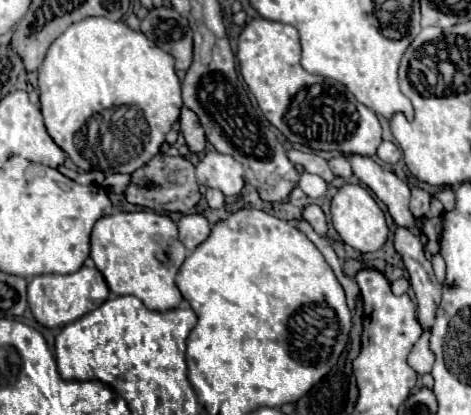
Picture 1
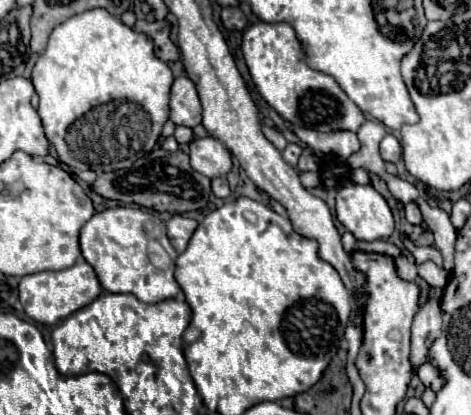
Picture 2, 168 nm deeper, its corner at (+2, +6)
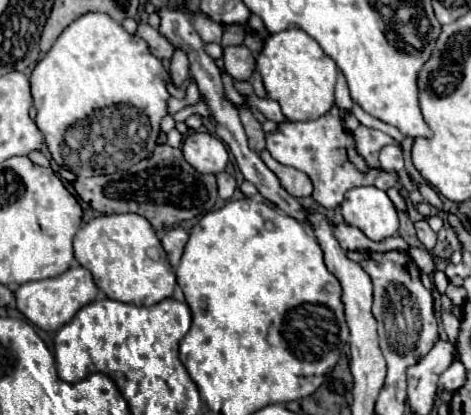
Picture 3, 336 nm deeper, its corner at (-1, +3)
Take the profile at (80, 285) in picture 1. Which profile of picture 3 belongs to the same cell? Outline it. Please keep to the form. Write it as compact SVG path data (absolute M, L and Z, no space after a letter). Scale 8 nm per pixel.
M78 265L58 277L30 281L30 283L20 285L16 291L16 305L28 317L28 321L32 321L32 325L36 325L38 329L56 331L62 325L66 325L76 315L78 309L92 303L96 299L96 295L98 295L98 287L92 279L92 273L88 273L88 269Z

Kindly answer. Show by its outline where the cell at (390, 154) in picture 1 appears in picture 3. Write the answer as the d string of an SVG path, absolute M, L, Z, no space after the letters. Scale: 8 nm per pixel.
M386 145L380 151L380 163L384 171L402 171L404 169L404 159L402 159L402 149L398 145Z

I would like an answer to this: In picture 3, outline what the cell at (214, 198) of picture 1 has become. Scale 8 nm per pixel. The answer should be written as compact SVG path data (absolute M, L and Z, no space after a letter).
M222 171L222 173L216 175L216 179L218 179L218 195L220 195L220 199L230 199L234 195L234 191L236 191L234 177L228 175L226 171Z

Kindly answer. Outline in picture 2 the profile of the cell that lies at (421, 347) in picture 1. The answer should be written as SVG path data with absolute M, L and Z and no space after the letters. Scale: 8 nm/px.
M431 364L421 366L421 370L417 372L417 376L419 376L421 382L423 382L427 388L431 388L433 392L439 392L439 390L443 388L443 384L445 384L445 378L443 378L441 370L439 370L437 366L431 366Z

